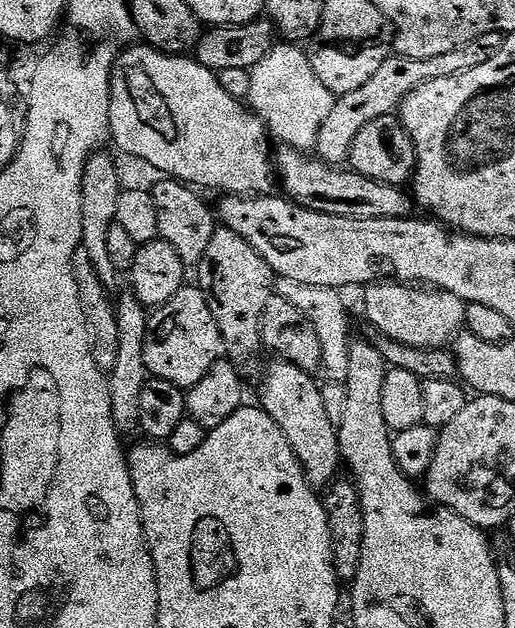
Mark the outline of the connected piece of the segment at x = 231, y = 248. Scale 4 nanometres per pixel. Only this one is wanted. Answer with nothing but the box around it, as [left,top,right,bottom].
[196,225,275,368]

